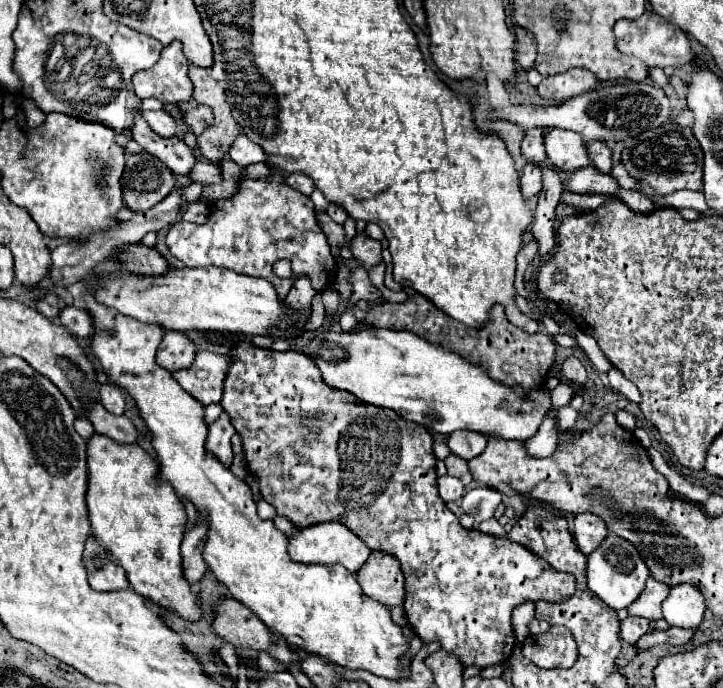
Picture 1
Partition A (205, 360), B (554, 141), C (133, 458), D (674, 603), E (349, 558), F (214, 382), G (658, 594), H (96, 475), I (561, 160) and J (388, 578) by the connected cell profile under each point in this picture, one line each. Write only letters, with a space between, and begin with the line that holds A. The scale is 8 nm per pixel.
A F
B I
C H
D
E
G
J

